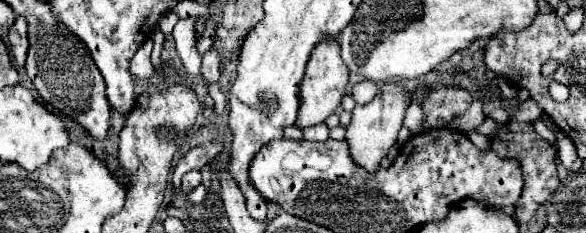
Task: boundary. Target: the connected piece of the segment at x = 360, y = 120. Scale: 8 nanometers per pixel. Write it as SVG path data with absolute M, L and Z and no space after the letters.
M385 84L369 104L355 106L351 124L347 126L347 132L345 132L345 142L349 144L351 158L355 160L357 166L365 168L367 172L377 172L377 168L381 166L381 160L387 156L389 148L397 140L397 132L403 126L403 118L409 102L411 102L411 96L399 84Z

